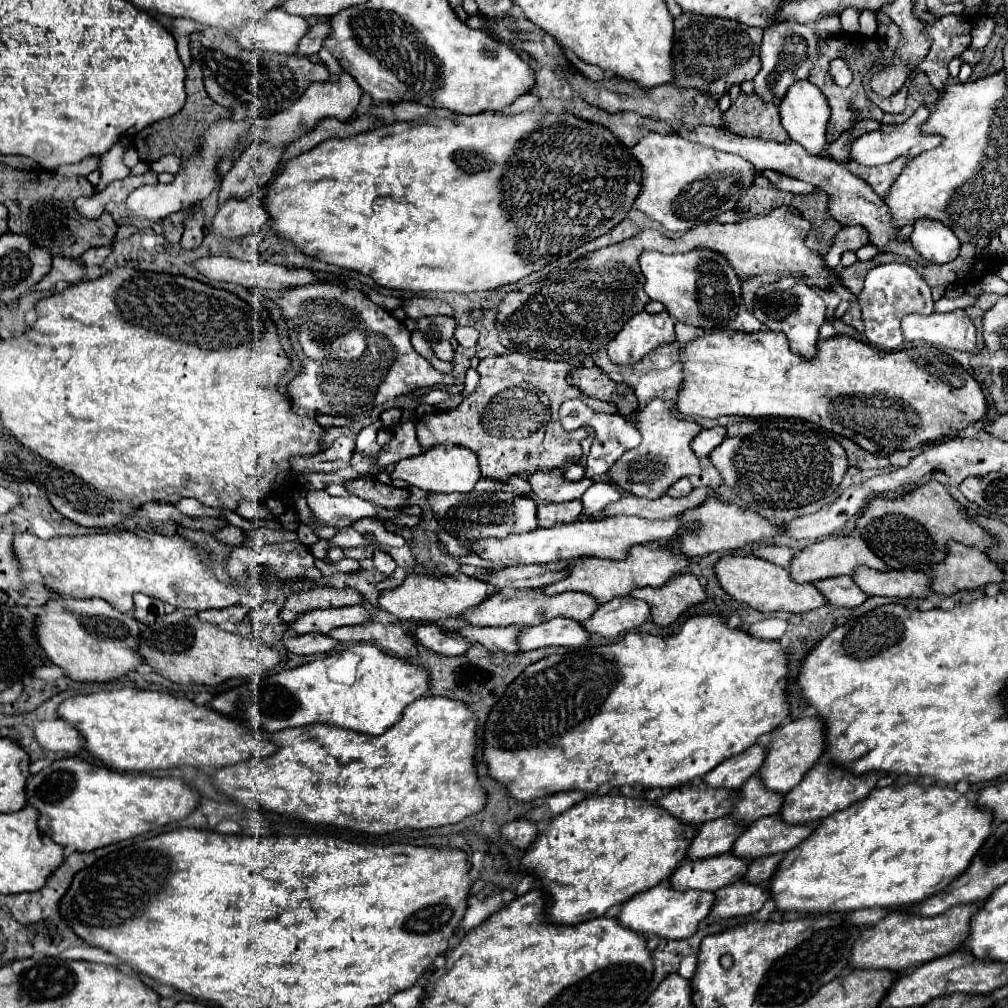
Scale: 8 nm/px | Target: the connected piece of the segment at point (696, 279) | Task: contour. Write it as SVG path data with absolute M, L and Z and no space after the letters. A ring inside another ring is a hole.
M693 249L675 255L645 251L639 261L647 279L645 293L653 301L663 303L677 321L701 329L721 329L737 317L741 307L741 283L723 255L709 249Z

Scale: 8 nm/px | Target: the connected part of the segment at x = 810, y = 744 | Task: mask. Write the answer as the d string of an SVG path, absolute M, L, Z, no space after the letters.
M819 717L795 719L783 727L779 727L777 731L773 731L767 759L757 773L763 779L765 787L779 791L779 793L787 793L789 789L797 787L801 783L801 779L805 777L805 773L819 761L819 757L825 749L825 727L823 727L823 721L821 719L817 721L817 719Z

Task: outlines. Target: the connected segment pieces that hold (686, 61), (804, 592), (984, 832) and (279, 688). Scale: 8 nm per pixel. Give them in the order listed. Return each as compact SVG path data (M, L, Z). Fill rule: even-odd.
M683 13L675 19L675 85L681 89L695 87L701 93L707 93L715 99L731 87L743 81L749 81L761 69L759 47L761 47L763 29L743 25L739 21L703 17L693 13Z
M727 555L715 563L719 585L733 599L751 605L761 613L803 613L825 605L825 597L811 583L793 583L789 571L753 555Z
M905 783L873 789L867 799L823 819L813 831L813 837L787 851L771 879L777 911L831 913L921 903L941 893L941 889L965 873L969 861L973 861L973 853L977 853L985 843L985 837L989 837L989 829L993 829L993 813L985 813L977 801L967 799L953 787Z
M355 643L343 653L253 679L217 695L209 707L243 723L275 733L287 727L325 723L367 735L381 735L395 725L403 709L429 691L429 671L387 655L371 643Z

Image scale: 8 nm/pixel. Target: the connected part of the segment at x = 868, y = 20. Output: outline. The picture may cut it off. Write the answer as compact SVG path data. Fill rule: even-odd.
M861 11L861 33L873 37L877 33L877 21L873 11Z

